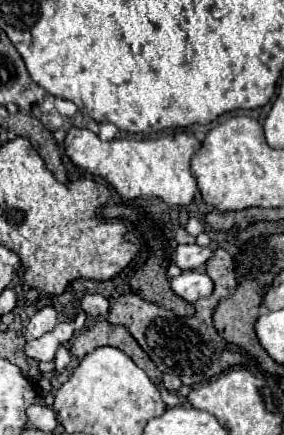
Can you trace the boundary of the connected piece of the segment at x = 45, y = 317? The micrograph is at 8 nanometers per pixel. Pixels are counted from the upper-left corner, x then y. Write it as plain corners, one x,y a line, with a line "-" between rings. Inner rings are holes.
44,307
44,309
40,309
40,311
30,319
26,331
28,331
30,337
36,339
36,337
42,337
44,333
52,331
52,327
54,327
56,323
58,323
58,319
56,319
56,309
54,309
54,307

